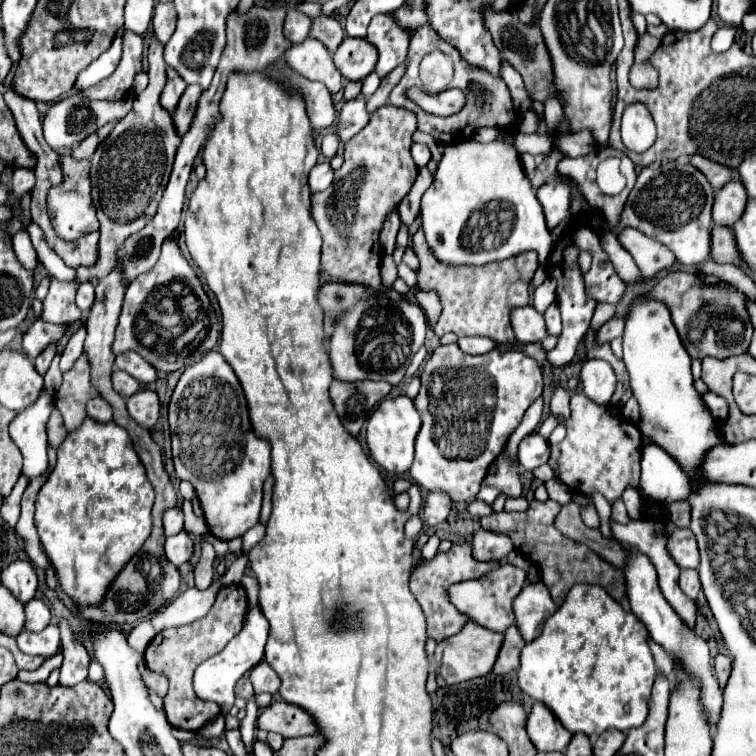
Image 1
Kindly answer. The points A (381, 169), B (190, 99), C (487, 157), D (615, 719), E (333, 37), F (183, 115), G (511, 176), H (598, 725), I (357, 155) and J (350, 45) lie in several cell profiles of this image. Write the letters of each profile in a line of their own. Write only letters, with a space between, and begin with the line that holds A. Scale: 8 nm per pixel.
A I
B F
C G
D H
E
J

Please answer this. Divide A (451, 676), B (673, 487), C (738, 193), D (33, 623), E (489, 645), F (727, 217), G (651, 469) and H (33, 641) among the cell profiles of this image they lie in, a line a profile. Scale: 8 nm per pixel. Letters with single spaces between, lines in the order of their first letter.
A E
B G
C F
D
H

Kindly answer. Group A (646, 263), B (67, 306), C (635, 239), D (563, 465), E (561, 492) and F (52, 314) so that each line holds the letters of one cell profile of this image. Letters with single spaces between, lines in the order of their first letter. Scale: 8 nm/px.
A C
B F
D
E

